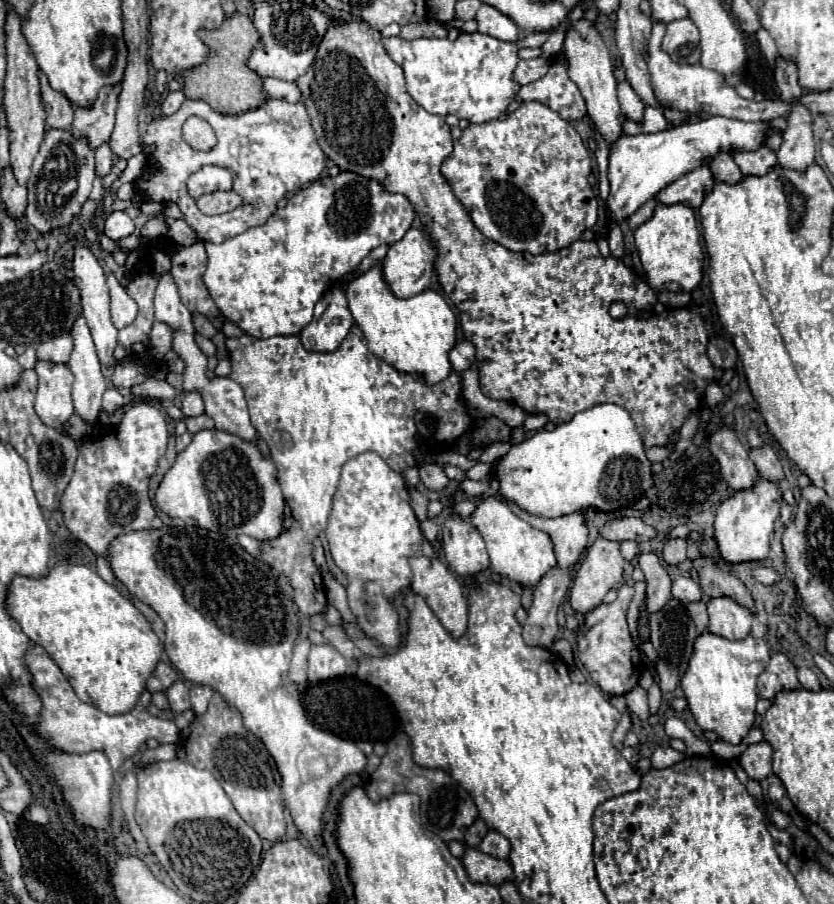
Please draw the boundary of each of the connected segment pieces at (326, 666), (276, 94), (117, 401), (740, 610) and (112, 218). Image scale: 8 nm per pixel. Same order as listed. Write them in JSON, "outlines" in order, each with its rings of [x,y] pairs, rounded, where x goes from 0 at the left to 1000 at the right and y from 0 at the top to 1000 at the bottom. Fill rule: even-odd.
{"outlines":[[[[373,713],[368,749],[373,756],[414,747],[416,729],[399,713]]],[[[318,87],[315,90],[315,98],[325,110],[339,110],[347,114],[359,114],[361,105],[359,105],[359,96],[349,90],[339,90],[339,87]]],[[[131,428],[131,430],[126,433],[126,437],[124,437],[124,455],[126,455],[126,457],[135,457],[135,455],[140,455],[140,452],[147,450],[147,448],[150,448],[150,444],[147,444],[143,430]]],[[[874,660],[853,663],[848,667],[850,676],[850,698],[855,702],[867,702],[869,707],[893,707],[900,700],[903,680],[898,674],[884,669]]],[[[133,233],[128,240],[126,240],[126,253],[124,258],[131,262],[131,264],[145,264],[145,262],[152,262],[162,256],[162,247],[159,242],[150,236],[150,233]]]]}

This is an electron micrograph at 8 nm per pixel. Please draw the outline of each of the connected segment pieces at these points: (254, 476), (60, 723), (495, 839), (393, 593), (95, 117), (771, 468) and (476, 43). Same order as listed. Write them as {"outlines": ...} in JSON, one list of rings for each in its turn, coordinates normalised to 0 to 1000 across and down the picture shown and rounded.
{"outlines":[[[[243,475],[231,481],[224,497],[219,497],[212,503],[210,514],[195,528],[186,548],[186,556],[195,567],[200,567],[203,572],[215,572],[222,579],[231,579],[231,581],[236,579],[239,583],[260,587],[270,594],[284,594],[294,590],[311,598],[327,596],[337,590],[339,561],[342,561],[339,545],[332,534],[330,512],[323,506],[318,506],[306,490],[260,475]]],[[[49,713],[37,716],[30,731],[32,731],[32,738],[37,740],[40,758],[52,773],[49,798],[42,809],[64,826],[83,831],[83,833],[126,831],[133,848],[140,853],[150,844],[150,840],[159,837],[174,824],[176,817],[188,817],[191,822],[212,822],[212,817],[215,817],[212,802],[207,798],[198,798],[198,795],[179,791],[179,787],[176,787],[176,782],[181,780],[179,764],[174,764],[169,769],[169,773],[164,775],[159,787],[135,793],[135,791],[119,787],[114,780],[100,778],[90,769],[90,764],[83,758],[83,753],[78,751],[78,747],[73,744],[71,736],[59,727],[59,722]]],[[[586,919],[579,930],[574,933],[574,941],[584,944],[584,946],[591,946],[596,950],[608,950],[610,948],[610,941],[613,941],[613,933],[598,924],[596,919]]],[[[433,501],[416,510],[409,519],[409,532],[404,548],[399,550],[399,565],[392,581],[392,598],[402,625],[416,636],[416,667],[426,683],[426,691],[438,705],[450,707],[459,716],[478,716],[481,691],[478,680],[471,674],[471,663],[478,660],[493,647],[490,618],[505,614],[507,592],[502,576],[490,559],[490,543],[481,523],[464,517],[464,512],[452,501]]],[[[143,94],[124,96],[116,112],[112,114],[112,121],[90,121],[85,145],[90,145],[90,149],[104,149],[104,158],[109,158],[112,167],[133,152],[143,101]]],[[[917,492],[917,494],[910,494],[910,497],[900,497],[898,499],[903,512],[908,514],[910,519],[910,525],[920,532],[927,532],[927,534],[934,534],[941,525],[939,525],[939,517],[932,508],[932,501],[924,492]]],[[[550,37],[546,45],[538,45],[538,43],[486,45],[481,41],[457,41],[457,48],[466,59],[466,63],[483,74],[490,105],[514,125],[524,125],[524,127],[541,125],[550,132],[560,132],[562,136],[579,136],[603,127],[610,114],[622,103],[622,92],[615,87],[615,79],[622,70],[620,48],[598,45],[589,39],[577,39],[577,37]]]]}

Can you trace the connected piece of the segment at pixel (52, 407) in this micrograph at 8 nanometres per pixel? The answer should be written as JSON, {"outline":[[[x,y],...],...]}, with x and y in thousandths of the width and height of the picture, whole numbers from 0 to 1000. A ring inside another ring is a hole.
{"outline":[[[44,397],[42,413],[47,417],[42,455],[52,468],[66,475],[76,475],[80,463],[88,459],[85,408],[76,402],[56,402]]]}

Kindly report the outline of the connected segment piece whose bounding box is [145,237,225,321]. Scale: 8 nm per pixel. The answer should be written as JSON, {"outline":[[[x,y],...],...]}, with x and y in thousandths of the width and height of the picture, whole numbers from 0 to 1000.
{"outline":[[[188,262],[186,267],[179,267],[176,269],[176,275],[174,275],[174,287],[179,287],[179,280],[183,275],[193,275],[198,278],[203,284],[205,284],[205,304],[210,309],[210,315],[215,320],[215,329],[217,329],[217,335],[229,344],[229,346],[239,346],[239,348],[246,348],[246,351],[260,351],[265,355],[270,355],[270,351],[260,344],[248,317],[243,315],[243,302],[246,302],[246,295],[248,295],[248,280],[246,280],[246,269],[243,267],[236,267],[231,271],[210,271],[205,264],[200,262]]]}

